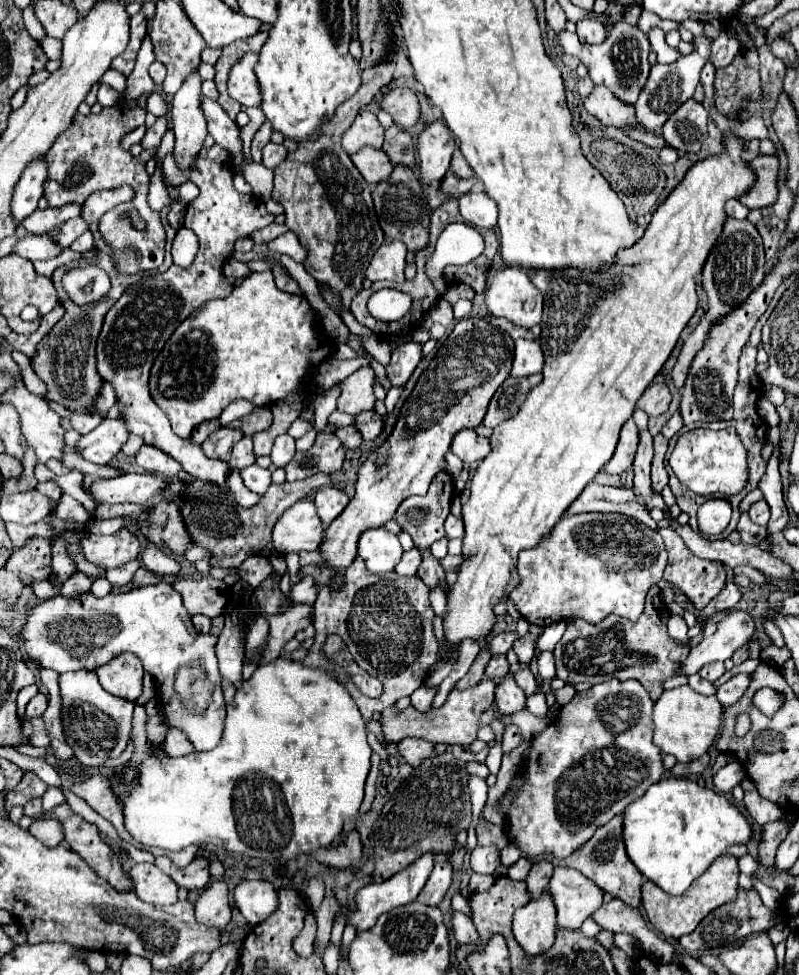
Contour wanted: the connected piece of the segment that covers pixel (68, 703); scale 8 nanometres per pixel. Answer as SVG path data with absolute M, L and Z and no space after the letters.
M71 671L71 673L63 673L59 677L59 691L61 691L61 721L63 721L63 731L65 731L65 739L67 743L73 747L75 751L75 759L85 765L85 767L99 767L105 759L109 757L119 757L129 741L129 731L131 731L131 719L133 719L133 703L127 699L119 699L111 693L107 693L97 679L95 671Z

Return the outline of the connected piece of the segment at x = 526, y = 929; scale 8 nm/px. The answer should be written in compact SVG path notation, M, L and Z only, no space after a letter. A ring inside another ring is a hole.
M549 895L541 901L529 901L525 907L517 909L513 917L513 935L527 957L545 953L555 941L555 909Z

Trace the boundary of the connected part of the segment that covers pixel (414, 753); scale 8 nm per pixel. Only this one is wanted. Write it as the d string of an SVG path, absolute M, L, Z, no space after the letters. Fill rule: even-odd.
M407 737L397 743L397 751L403 757L403 761L407 761L411 767L417 767L421 763L421 759L433 755L433 745L427 741L421 741L421 739Z

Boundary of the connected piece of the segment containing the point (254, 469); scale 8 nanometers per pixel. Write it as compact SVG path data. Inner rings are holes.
M251 465L247 469L241 471L241 477L243 477L243 483L247 489L263 495L269 485L271 485L271 471L269 469L261 469L259 465Z

